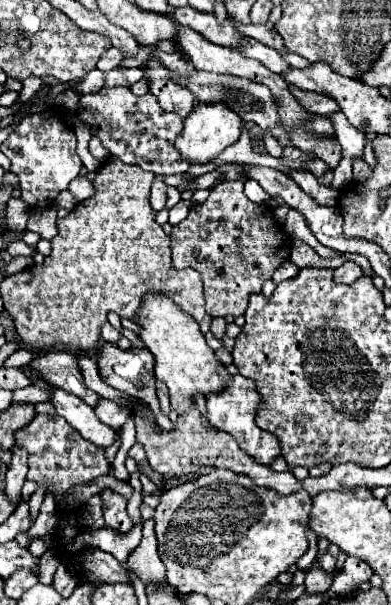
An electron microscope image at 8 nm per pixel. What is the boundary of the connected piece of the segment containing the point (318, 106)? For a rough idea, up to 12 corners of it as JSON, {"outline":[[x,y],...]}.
{"outline":[[295,85],[297,99],[307,111],[327,115],[339,111],[331,97],[301,91]]}

